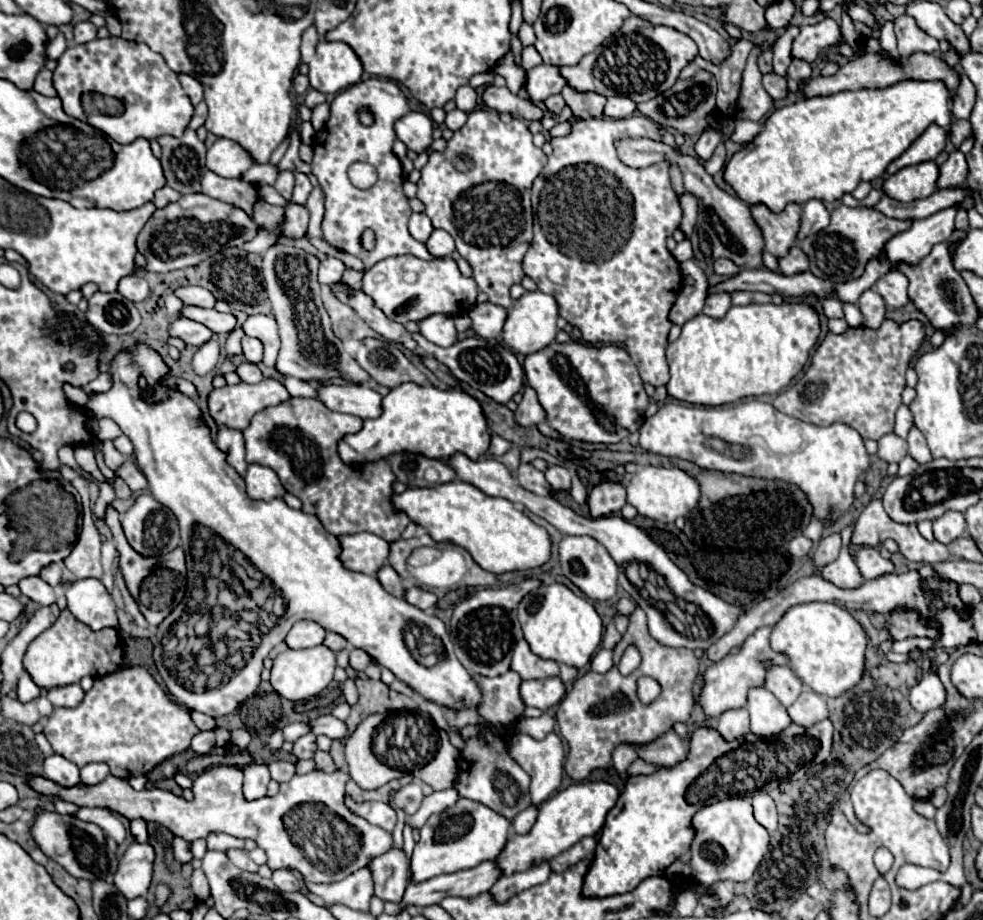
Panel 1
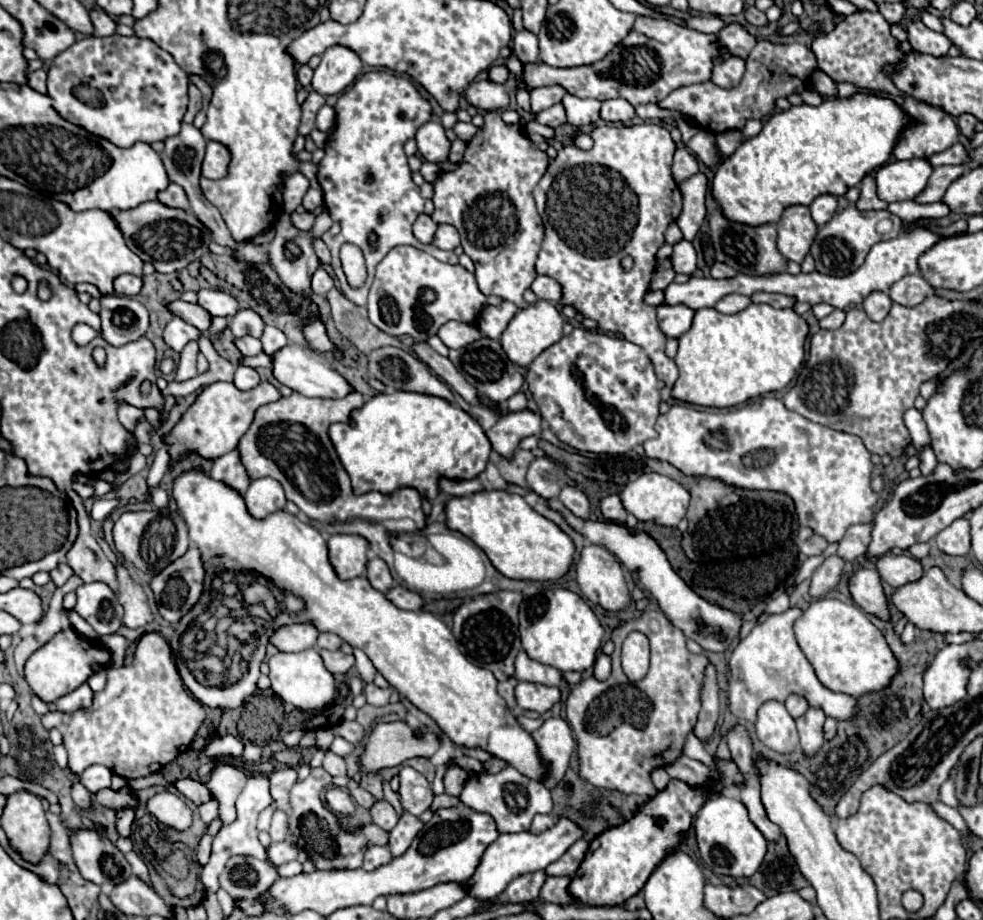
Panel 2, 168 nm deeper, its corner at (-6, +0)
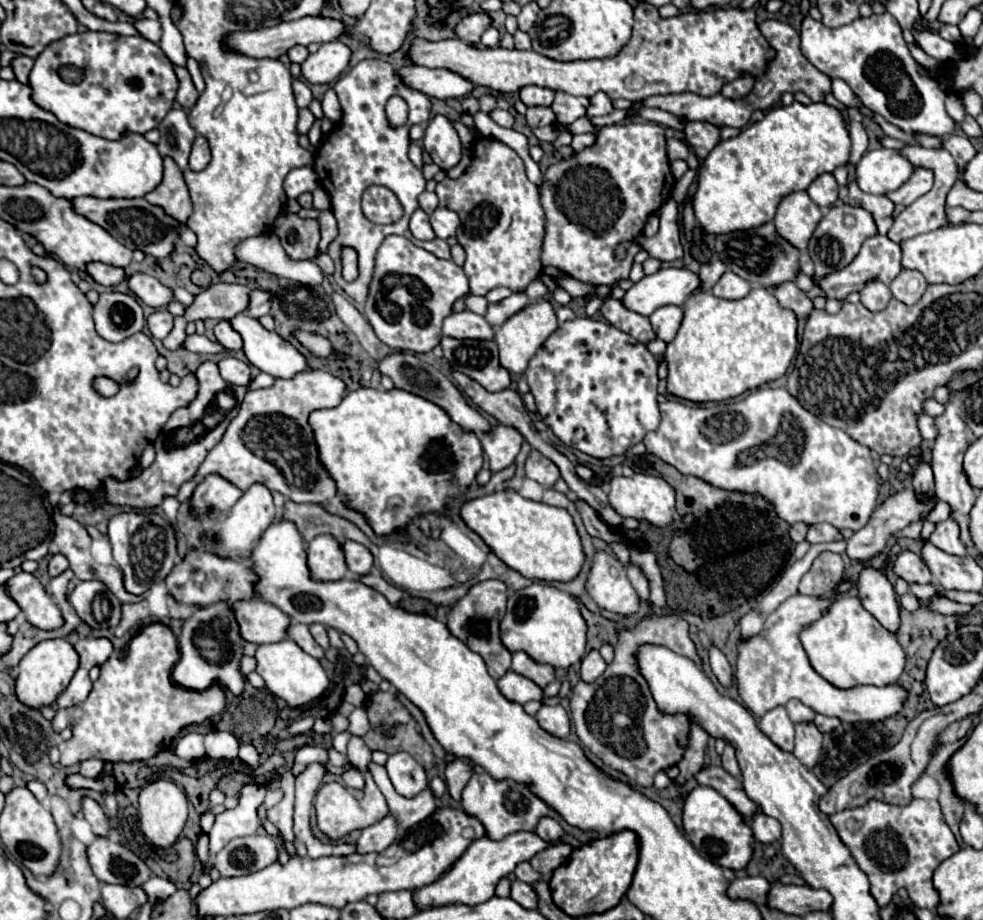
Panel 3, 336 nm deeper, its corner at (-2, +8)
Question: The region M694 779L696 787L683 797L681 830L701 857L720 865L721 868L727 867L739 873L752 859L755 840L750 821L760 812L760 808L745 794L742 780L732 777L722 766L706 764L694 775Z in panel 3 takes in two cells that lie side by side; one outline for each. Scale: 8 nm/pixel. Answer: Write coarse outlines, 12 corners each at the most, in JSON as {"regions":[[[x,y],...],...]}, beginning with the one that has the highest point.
{"regions":[[[706,764],[696,784],[723,795],[750,824],[760,812],[745,794],[742,780],[722,766]],[[715,789],[683,799],[681,830],[704,859],[737,873],[750,824]]]}

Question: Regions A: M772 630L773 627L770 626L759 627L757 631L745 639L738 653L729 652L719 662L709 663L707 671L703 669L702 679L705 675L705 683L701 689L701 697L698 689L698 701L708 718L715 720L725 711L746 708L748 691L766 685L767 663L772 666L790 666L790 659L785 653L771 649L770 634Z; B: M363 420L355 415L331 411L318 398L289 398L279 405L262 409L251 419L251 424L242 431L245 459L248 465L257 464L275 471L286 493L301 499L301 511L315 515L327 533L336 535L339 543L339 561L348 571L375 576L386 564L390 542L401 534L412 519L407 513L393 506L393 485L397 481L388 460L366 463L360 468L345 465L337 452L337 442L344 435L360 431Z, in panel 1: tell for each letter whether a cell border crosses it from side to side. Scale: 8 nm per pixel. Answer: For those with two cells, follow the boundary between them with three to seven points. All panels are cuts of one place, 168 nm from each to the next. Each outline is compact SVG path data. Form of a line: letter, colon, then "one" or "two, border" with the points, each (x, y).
A: one
B: two, border (337, 536), (367, 531), (377, 534), (389, 542)

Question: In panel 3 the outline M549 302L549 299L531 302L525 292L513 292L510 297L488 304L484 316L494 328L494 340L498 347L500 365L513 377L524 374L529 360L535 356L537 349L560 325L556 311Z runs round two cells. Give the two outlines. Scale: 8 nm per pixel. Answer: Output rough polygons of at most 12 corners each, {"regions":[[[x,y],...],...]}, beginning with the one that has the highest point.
{"regions":[[[525,292],[488,304],[485,319],[493,328],[530,305]],[[549,299],[494,328],[500,365],[524,374],[560,325]]]}

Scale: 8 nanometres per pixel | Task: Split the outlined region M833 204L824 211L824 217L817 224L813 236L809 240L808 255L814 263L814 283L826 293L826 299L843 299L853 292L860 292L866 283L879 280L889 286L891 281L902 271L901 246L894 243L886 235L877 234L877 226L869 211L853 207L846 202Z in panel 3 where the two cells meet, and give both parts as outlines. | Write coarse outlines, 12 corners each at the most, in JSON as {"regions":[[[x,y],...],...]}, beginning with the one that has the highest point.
{"regions":[[[824,211],[809,240],[814,278],[853,262],[877,234],[869,211]],[[875,234],[850,265],[814,283],[843,299],[902,271],[901,246]]]}

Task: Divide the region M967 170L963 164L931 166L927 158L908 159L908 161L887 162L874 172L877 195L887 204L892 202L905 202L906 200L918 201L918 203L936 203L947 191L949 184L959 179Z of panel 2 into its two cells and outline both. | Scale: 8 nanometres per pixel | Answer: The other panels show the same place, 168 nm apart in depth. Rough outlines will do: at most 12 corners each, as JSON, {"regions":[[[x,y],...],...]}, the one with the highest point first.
{"regions":[[[927,158],[887,162],[874,172],[878,198],[914,200],[933,169]],[[963,164],[935,167],[927,187],[914,201],[941,201],[949,184],[967,168]]]}

